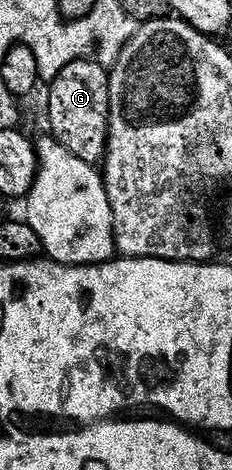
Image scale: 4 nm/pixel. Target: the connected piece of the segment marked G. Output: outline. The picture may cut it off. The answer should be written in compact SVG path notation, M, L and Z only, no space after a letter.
M78 58L66 64L58 77L51 79L52 87L48 90L48 122L52 125L51 137L62 143L78 160L93 164L103 163L104 152L108 148L108 121L110 120L110 74L105 67L93 62L90 58Z

